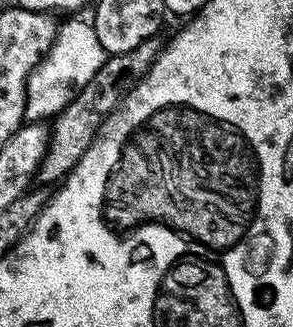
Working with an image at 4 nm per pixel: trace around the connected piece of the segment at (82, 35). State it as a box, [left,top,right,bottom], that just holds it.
[25,18,106,122]

